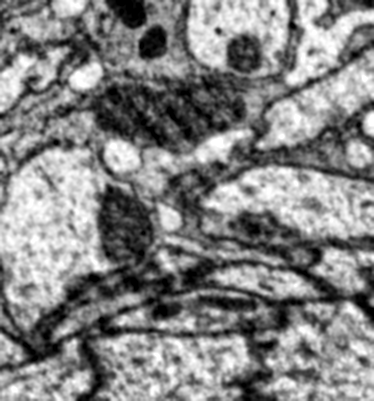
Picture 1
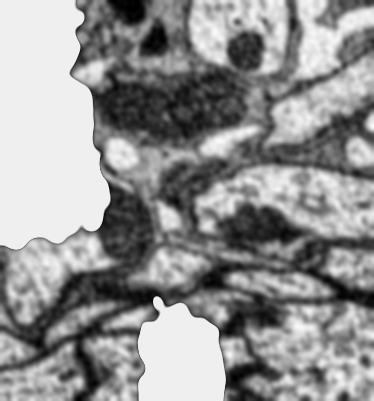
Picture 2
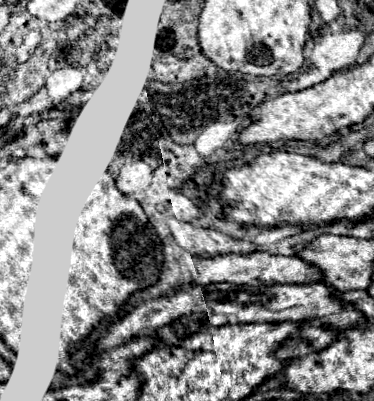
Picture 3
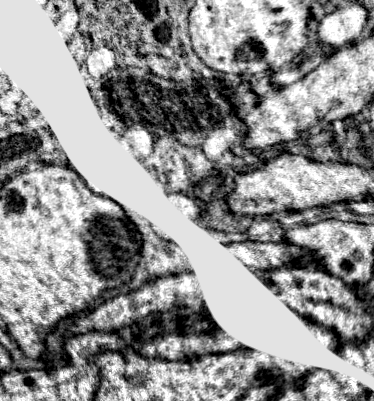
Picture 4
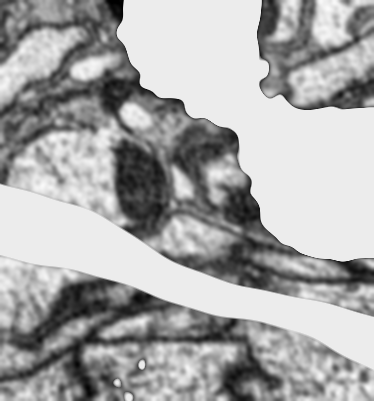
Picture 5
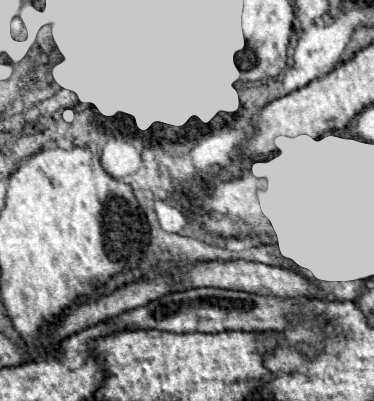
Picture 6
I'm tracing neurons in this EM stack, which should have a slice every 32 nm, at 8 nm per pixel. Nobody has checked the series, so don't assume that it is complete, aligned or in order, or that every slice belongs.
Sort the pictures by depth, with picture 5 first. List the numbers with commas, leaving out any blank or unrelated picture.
5, 2, 1, 6, 3, 4

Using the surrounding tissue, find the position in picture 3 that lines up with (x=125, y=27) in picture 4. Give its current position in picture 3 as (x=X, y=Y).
(x=95, y=51)

